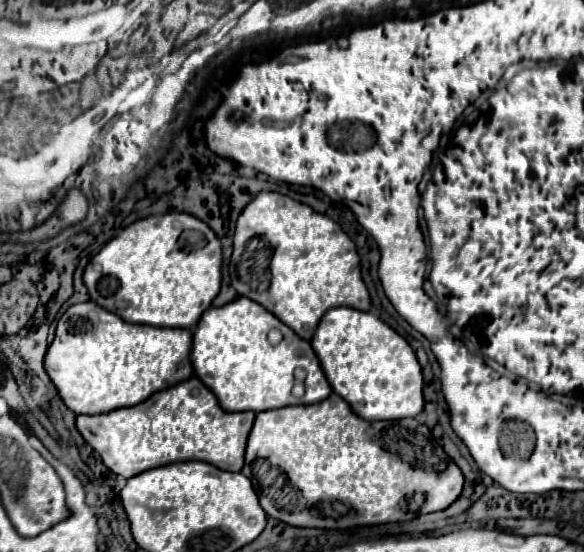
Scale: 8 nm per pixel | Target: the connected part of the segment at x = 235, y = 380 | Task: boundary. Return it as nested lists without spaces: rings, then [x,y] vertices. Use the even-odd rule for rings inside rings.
[[[237,298],[221,308],[213,306],[203,314],[193,330],[191,364],[201,382],[217,396],[219,406],[225,412],[251,410],[257,414],[289,404],[315,404],[331,394],[331,386],[311,344],[249,298]],[[297,368],[307,372],[303,398],[295,398],[291,394]]]

